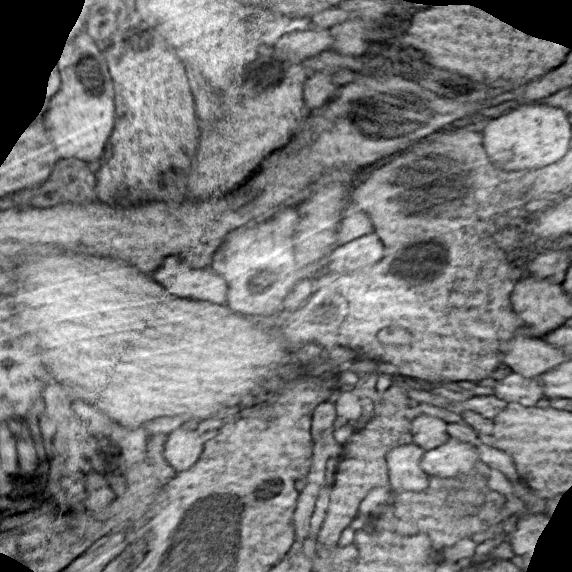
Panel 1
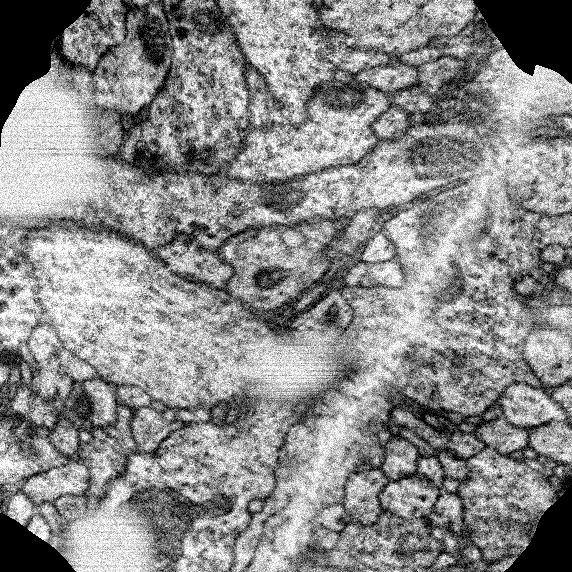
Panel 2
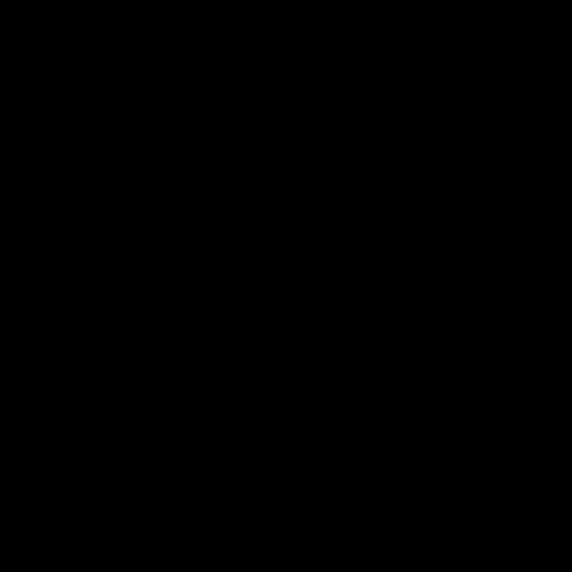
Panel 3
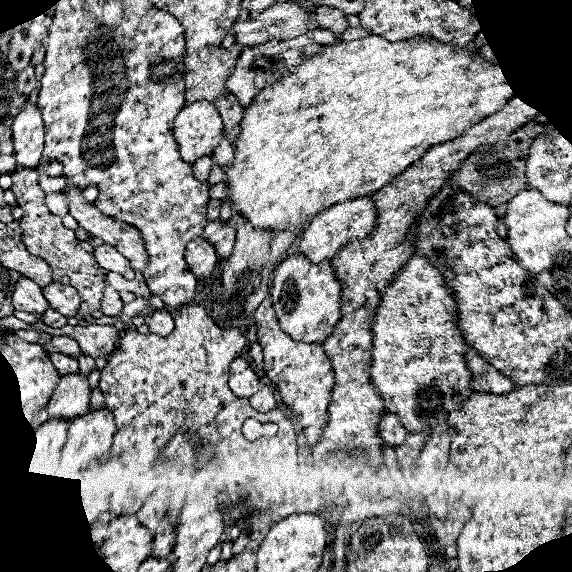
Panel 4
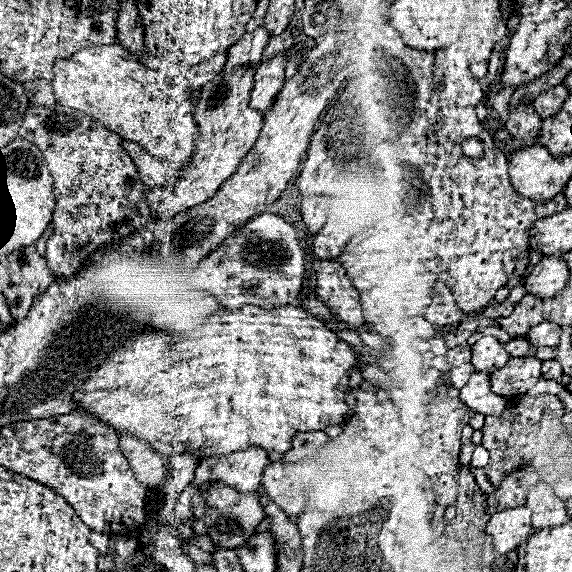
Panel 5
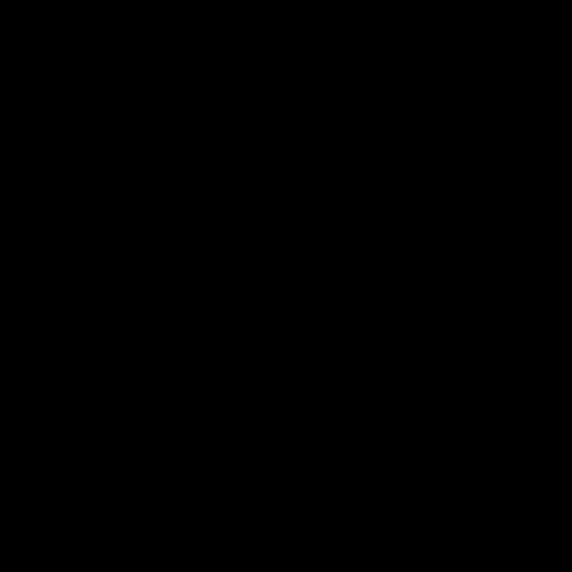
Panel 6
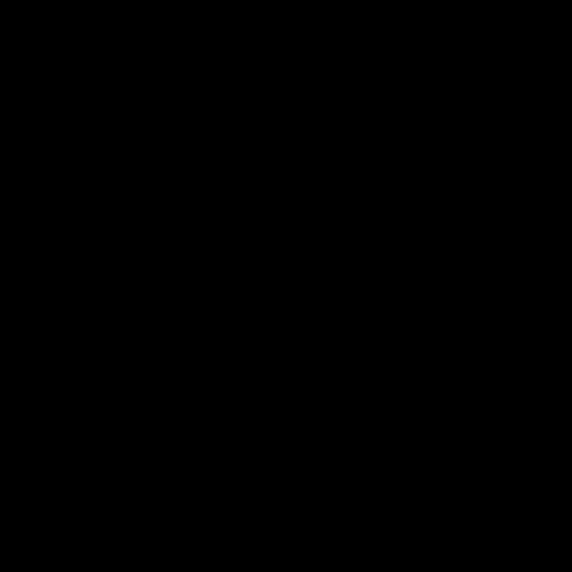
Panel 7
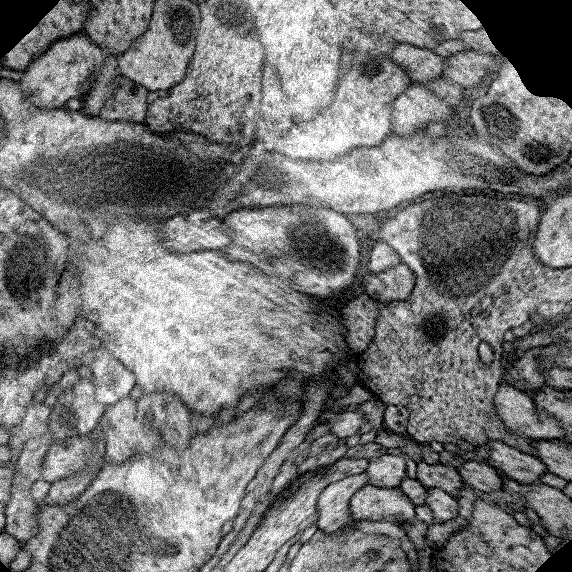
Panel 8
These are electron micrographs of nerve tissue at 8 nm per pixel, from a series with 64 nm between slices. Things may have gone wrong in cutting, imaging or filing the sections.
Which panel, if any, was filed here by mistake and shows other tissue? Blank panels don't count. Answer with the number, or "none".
none

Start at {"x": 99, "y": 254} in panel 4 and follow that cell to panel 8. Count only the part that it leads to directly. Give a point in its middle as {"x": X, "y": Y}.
{"x": 348, "y": 425}

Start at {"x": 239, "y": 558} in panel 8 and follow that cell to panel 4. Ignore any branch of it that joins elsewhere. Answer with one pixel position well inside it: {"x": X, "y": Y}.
{"x": 48, "y": 240}

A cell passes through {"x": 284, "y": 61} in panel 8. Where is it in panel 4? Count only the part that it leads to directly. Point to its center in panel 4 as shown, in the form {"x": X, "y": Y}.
{"x": 528, "y": 430}

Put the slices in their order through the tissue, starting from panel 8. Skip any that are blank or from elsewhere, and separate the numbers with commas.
8, 5, 2, 1, 4

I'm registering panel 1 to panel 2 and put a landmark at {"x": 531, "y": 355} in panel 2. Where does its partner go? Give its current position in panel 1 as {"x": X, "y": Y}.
{"x": 524, "y": 307}

